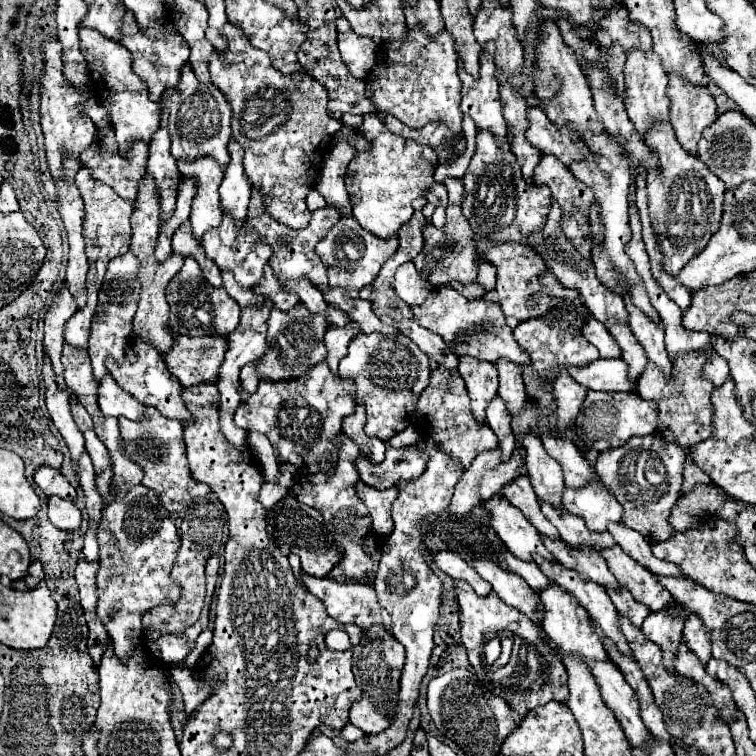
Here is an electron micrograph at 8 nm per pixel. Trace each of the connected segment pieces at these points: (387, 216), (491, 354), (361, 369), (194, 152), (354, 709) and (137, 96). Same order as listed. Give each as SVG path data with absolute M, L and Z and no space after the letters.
M375 114L363 116L361 132L371 140L367 152L357 154L345 172L345 186L351 198L355 220L379 238L391 238L413 216L413 200L423 198L433 186L433 172L439 164L433 148L391 134Z
M443 286L435 288L423 304L411 306L413 318L427 330L439 334L445 344L453 350L455 356L471 356L477 360L497 362L501 358L515 362L515 364L531 364L531 358L513 338L513 330L505 322L505 314L497 302L489 300L469 300L461 296L457 290Z
M357 334L349 344L347 356L339 362L339 376L351 378L355 384L351 398L357 404L365 404L365 434L383 442L389 442L389 438L407 428L407 420L413 420L417 400L429 384L429 374L429 358L403 334L393 338L385 338L383 334Z
M185 64L181 70L181 80L173 92L165 92L163 104L169 108L169 134L171 134L171 154L173 158L193 162L203 156L211 156L223 168L229 164L227 142L231 138L231 108L225 96L215 84L201 84L191 66Z
M373 626L363 632L361 642L353 648L353 674L361 688L361 698L351 706L351 724L361 728L365 734L379 734L391 726L393 714L399 702L399 676L405 662L405 650L395 638L381 626Z
M79 28L79 38L81 38L81 52L89 64L93 84L99 90L101 102L111 114L121 156L127 154L129 144L135 144L135 142L149 144L153 138L153 132L157 132L159 128L161 108L157 102L149 100L149 94L147 94L149 90L145 86L145 80L135 74L133 58L129 56L129 50L125 50L125 46L109 38L103 38L103 34L99 34L97 30L89 30L89 28Z

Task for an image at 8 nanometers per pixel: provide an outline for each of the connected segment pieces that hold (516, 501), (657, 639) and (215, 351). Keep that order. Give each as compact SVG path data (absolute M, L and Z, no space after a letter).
M521 476L521 478L513 480L509 486L505 486L505 488L501 490L501 494L503 494L513 506L517 506L517 508L525 514L525 518L527 518L543 536L557 538L557 540L561 538L561 536L557 534L557 528L545 518L545 514L541 514L539 498L537 498L537 494L535 494L535 490L533 490L533 486L531 486L531 482L529 482L527 476Z
M651 612L641 626L641 632L661 648L663 664L671 672L673 672L673 658L677 656L677 646L681 644L683 624L685 618L669 618L667 612L655 612L655 614Z
M177 336L171 352L165 356L165 364L183 388L201 382L215 384L225 350L227 340L221 336Z

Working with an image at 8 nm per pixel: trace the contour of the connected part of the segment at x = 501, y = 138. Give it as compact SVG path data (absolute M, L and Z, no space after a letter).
M493 42L485 48L481 56L481 70L479 78L473 80L465 74L463 66L459 66L459 78L463 82L463 98L461 98L461 112L469 114L477 126L477 130L489 130L497 142L505 142L505 120L501 114L501 100L499 100L499 84L495 78L495 64L493 64Z

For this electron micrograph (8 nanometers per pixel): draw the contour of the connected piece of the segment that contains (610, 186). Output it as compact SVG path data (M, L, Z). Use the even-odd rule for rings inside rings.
M607 132L603 134L585 134L585 144L589 146L589 150L595 154L595 162L579 162L579 164L571 164L571 172L577 180L581 180L583 184L587 184L593 190L595 196L595 206L599 210L599 218L601 218L601 226L603 226L603 242L595 242L593 240L593 248L591 248L591 260L597 272L597 278L615 294L623 296L623 298L631 298L631 302L653 322L661 322L659 314L655 312L655 308L649 302L649 296L645 294L645 286L641 286L641 276L637 274L631 258L625 254L625 246L629 244L631 238L631 228L629 228L629 218L627 218L627 194L629 194L629 180L631 180L631 170L629 170L629 160L625 156L621 156L621 146L607 136Z

